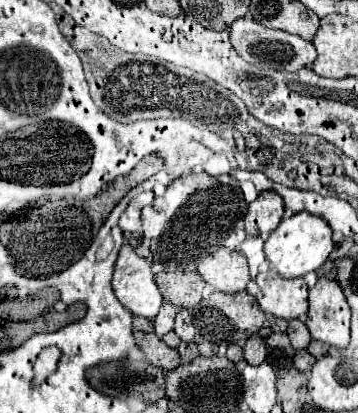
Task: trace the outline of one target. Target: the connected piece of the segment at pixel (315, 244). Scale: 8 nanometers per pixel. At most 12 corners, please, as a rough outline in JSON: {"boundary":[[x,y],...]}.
{"boundary":[[305,211],[265,241],[283,277],[317,271],[335,249],[329,223]]}

